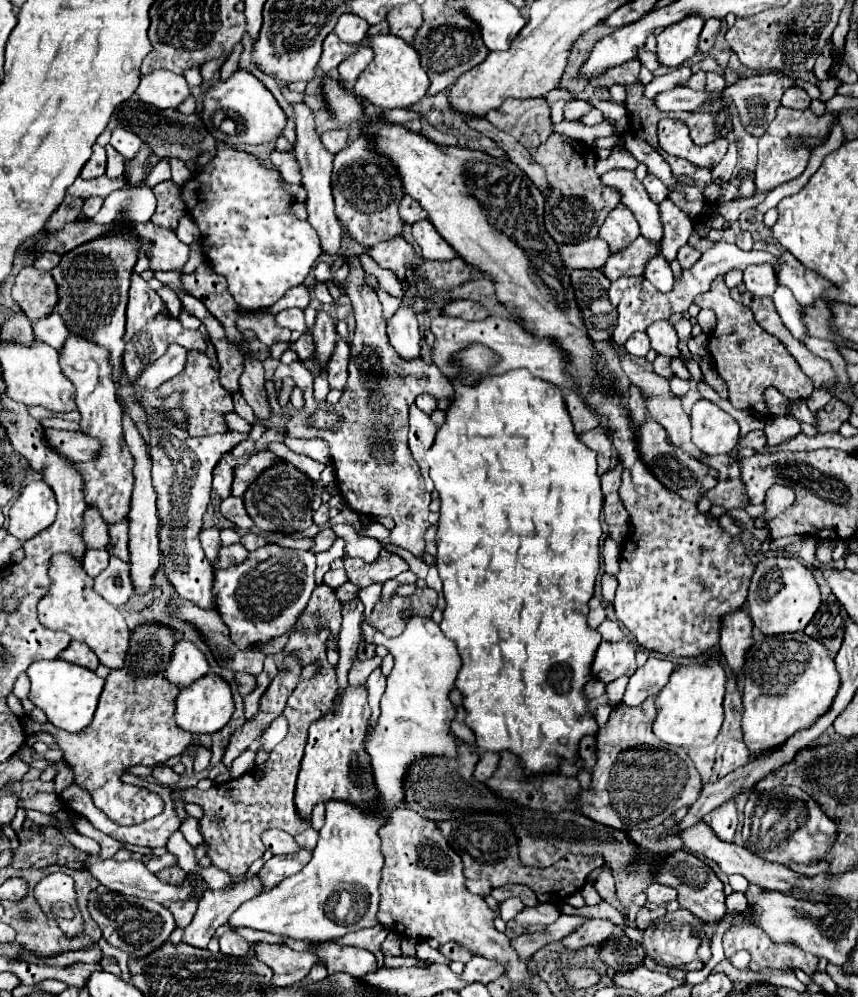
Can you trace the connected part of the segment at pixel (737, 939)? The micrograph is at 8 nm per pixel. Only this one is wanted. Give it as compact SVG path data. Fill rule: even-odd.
M743 922L737 928L729 928L723 936L725 958L729 960L735 952L747 950L751 954L750 970L795 970L801 968L813 976L817 970L817 956L799 950L797 946L781 946L769 940L769 936L755 924Z

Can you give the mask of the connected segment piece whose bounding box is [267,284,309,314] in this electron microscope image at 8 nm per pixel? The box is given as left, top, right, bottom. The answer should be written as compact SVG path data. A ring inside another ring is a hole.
M301 284L301 286L291 288L281 300L277 300L277 304L269 306L267 312L269 314L277 314L277 312L281 312L285 308L291 308L291 306L297 306L297 308L303 310L303 308L307 308L307 304L309 304L309 290Z

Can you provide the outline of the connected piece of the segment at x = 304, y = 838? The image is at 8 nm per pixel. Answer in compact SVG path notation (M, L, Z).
M309 828L309 830L305 830L305 832L301 832L299 836L295 836L295 840L301 844L301 846L309 846L309 848L313 848L315 844L317 844L317 830L313 830L313 828Z

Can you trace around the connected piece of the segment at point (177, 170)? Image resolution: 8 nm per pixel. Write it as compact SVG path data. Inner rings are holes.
M177 158L171 160L171 172L173 172L173 176L171 176L173 182L179 184L179 186L185 184L185 180L189 180L189 176L193 176L193 172L181 160L177 160Z

